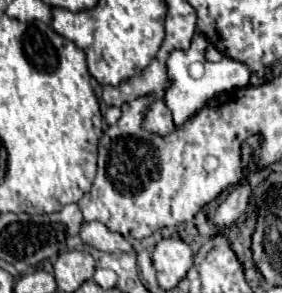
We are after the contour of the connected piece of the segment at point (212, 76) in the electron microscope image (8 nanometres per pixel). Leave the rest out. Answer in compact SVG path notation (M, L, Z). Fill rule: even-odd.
M202 35L202 45L194 43L188 51L172 51L172 55L168 57L168 79L170 79L170 87L166 89L166 105L172 109L174 115L174 123L180 127L182 123L186 123L186 119L190 119L192 115L196 115L210 99L214 99L214 95L226 93L226 91L234 91L240 87L248 85L248 79L252 75L256 75L256 71L248 69L244 63L234 61L230 57L224 57L218 63L210 63L204 57L204 49L208 45L208 39Z

